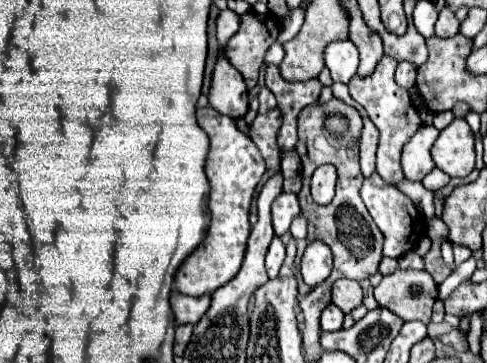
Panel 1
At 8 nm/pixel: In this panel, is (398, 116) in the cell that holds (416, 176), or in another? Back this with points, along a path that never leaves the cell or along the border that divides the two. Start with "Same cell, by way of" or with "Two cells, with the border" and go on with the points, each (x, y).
Two cells, with the border (405, 178), (401, 167), (402, 148), (418, 131), (418, 128), (423, 125)

